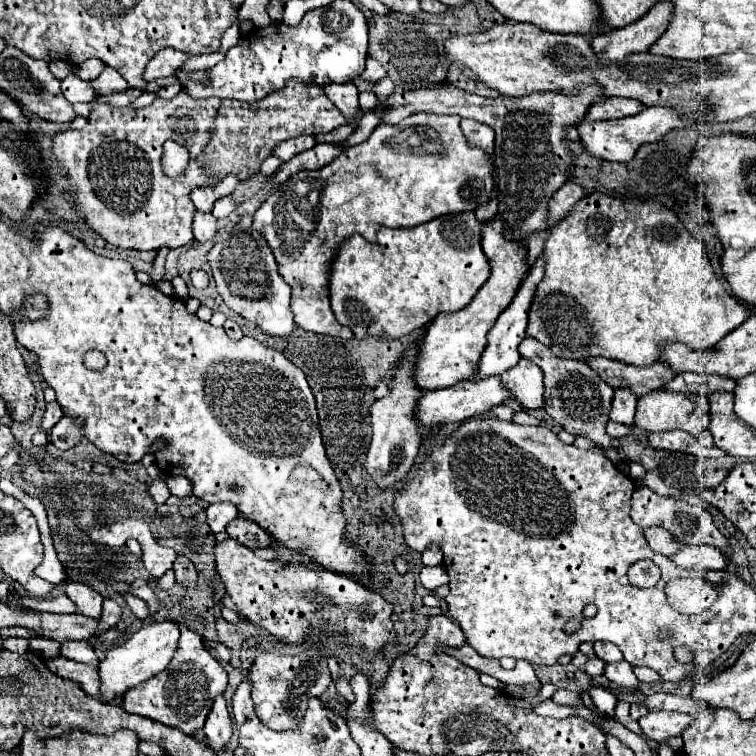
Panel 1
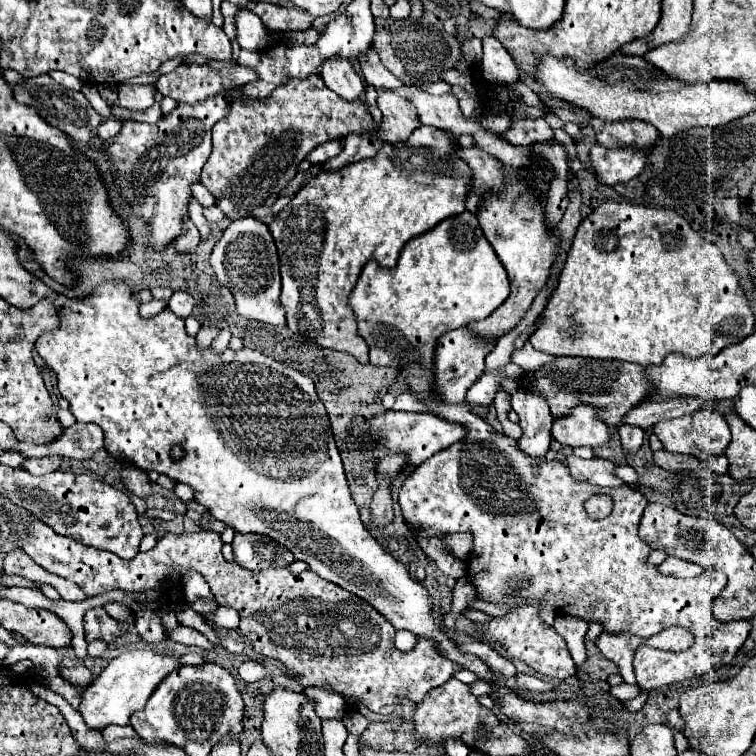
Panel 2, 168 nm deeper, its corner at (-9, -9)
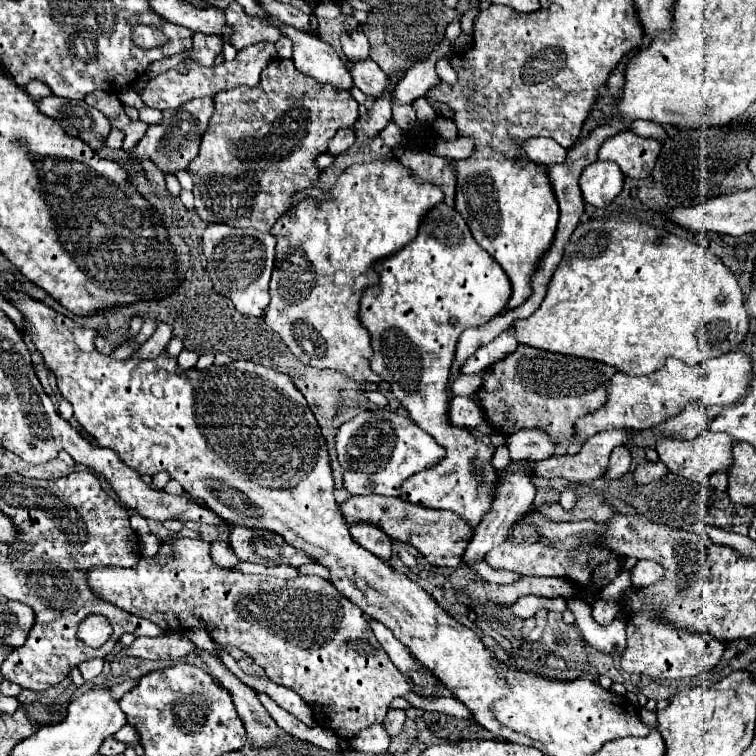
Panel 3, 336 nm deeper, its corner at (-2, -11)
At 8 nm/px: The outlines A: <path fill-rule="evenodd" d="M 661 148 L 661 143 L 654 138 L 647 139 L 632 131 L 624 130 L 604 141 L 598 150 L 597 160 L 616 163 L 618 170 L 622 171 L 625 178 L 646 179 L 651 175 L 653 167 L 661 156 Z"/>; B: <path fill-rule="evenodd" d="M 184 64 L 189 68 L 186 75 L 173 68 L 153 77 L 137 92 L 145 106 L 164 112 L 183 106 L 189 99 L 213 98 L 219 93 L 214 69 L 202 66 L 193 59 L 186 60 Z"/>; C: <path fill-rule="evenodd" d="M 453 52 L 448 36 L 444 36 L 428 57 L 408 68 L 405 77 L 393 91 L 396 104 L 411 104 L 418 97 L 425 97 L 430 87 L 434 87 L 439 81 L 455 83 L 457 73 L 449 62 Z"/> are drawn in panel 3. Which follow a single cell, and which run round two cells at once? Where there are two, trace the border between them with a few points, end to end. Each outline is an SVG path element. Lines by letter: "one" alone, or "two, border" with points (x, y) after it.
A: one
B: one
C: two, border (451, 50), (435, 64), (434, 70), (441, 80)

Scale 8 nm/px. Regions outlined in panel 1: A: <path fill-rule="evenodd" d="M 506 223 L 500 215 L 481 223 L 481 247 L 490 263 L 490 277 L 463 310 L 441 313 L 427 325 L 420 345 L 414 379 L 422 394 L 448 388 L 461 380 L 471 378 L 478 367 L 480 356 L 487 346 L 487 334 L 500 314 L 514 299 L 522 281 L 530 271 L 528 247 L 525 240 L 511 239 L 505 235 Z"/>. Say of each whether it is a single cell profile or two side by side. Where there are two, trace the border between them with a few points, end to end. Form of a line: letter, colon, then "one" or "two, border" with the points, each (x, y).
A: one

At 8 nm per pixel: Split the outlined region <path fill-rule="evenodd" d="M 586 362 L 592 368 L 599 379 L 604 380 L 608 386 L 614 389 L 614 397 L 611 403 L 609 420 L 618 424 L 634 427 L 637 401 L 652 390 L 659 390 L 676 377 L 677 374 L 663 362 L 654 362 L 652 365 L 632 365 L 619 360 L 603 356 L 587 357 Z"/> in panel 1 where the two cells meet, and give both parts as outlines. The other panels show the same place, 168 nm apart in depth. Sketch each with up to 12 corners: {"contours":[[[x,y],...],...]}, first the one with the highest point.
{"contours":[[[603,356],[586,362],[612,389],[637,398],[677,374],[663,362],[632,365]],[[614,389],[609,420],[634,427],[637,398]]]}

